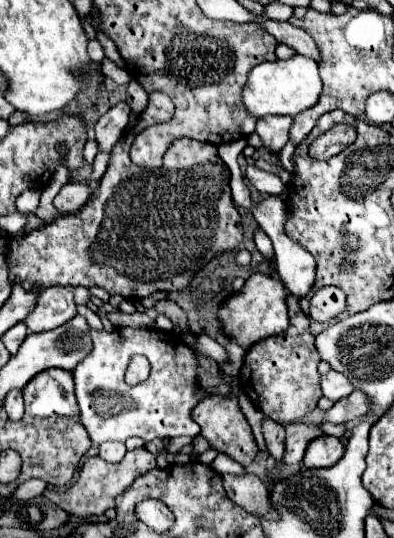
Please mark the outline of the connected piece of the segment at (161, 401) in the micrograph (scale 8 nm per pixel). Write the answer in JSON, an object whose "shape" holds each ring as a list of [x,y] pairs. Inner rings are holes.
{"shape":[[[115,328],[113,332],[91,330],[91,338],[93,350],[85,360],[81,360],[81,364],[77,364],[73,378],[81,422],[93,444],[103,444],[107,440],[125,442],[131,436],[151,442],[153,438],[195,438],[199,434],[199,426],[191,418],[191,410],[203,394],[193,394],[197,386],[197,362],[191,348],[179,342],[171,332],[149,328]],[[135,354],[147,356],[151,362],[151,376],[137,386],[127,386],[123,376]]]}

